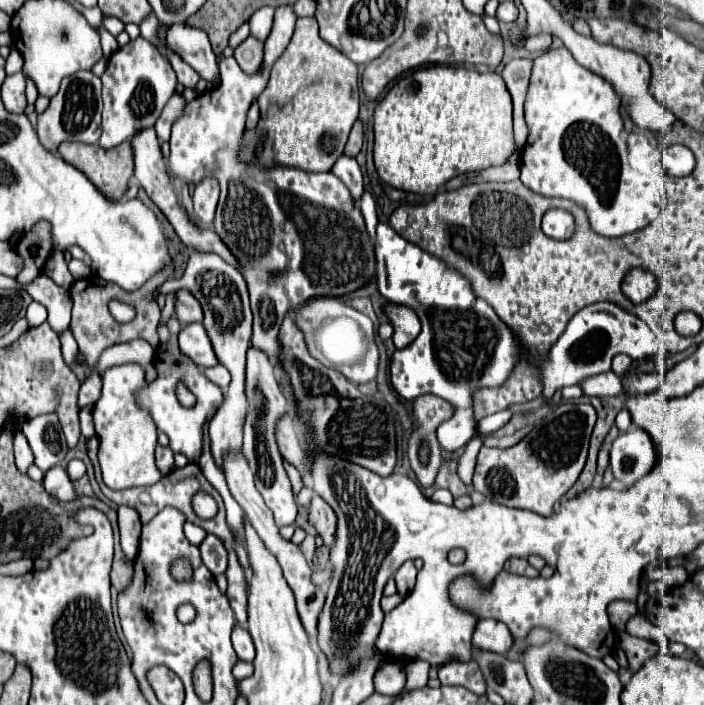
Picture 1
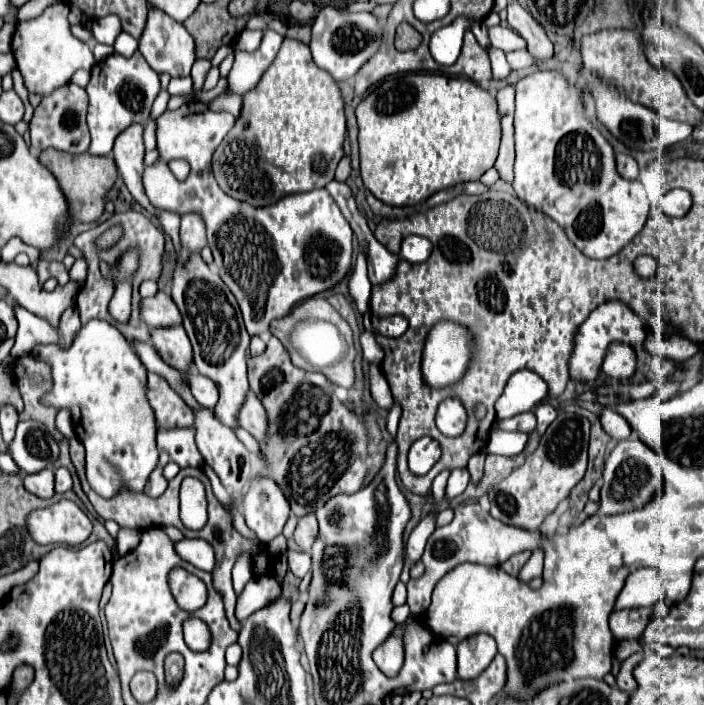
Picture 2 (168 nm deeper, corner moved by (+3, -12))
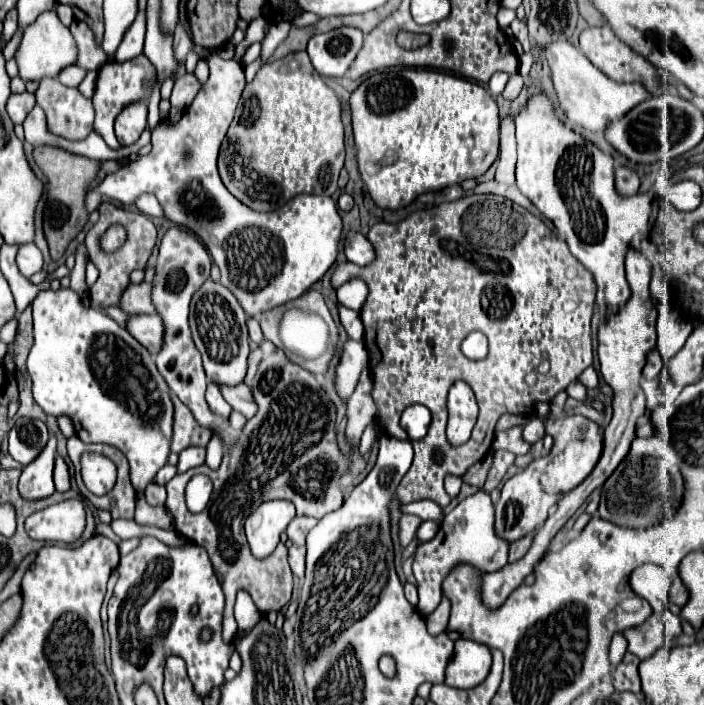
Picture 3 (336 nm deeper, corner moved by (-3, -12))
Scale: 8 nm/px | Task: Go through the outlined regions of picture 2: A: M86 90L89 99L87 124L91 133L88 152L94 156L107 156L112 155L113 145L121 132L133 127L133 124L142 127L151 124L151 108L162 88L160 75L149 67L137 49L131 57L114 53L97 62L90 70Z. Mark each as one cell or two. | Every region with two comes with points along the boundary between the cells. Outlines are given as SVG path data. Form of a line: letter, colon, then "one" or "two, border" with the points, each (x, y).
A: one

